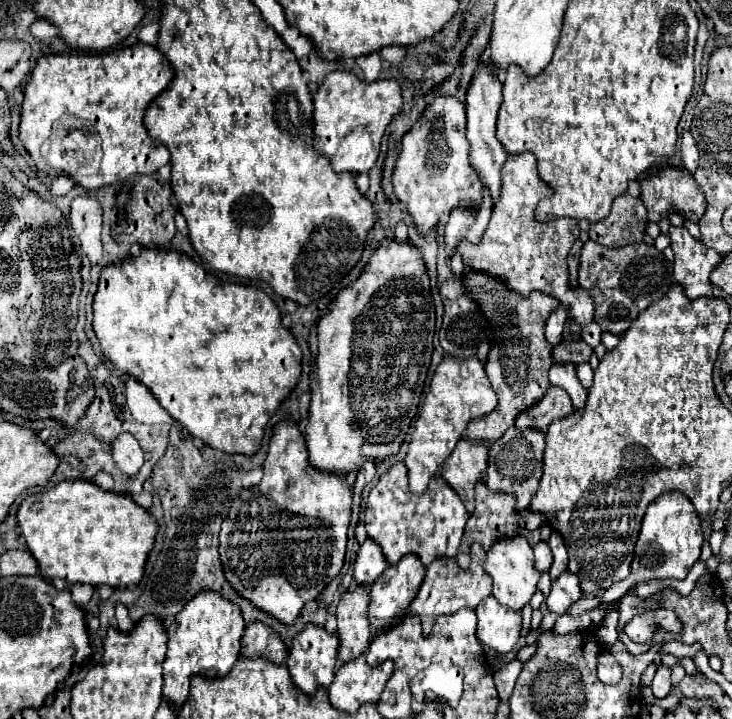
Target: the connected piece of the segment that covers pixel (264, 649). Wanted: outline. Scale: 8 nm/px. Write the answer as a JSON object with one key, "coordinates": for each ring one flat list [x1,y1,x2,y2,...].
{"coordinates":[[253,621,245,625,245,633,241,637,241,655,243,657,263,655,273,663,285,663,287,647,273,627,261,621]]}

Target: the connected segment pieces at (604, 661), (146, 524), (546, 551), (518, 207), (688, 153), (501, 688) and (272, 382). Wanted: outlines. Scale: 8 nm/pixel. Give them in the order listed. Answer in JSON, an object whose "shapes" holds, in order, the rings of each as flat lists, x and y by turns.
{"shapes":[[[609,653,599,655,599,681,605,685,619,683,619,663]],[[63,481,43,493,25,497,17,509,17,523,27,549,37,559,39,571,45,579,57,577,67,583,89,583,93,587,109,585,113,589,121,589,121,585,137,585,141,581,143,565,157,533,157,521,129,495,103,491,91,481]],[[539,541,537,545,533,545,533,551,535,551,535,567,539,571,547,571,553,563,553,555,551,555,551,549,545,541]],[[531,153,507,155,507,161,501,169,501,195,497,197,491,213,489,227,485,229,479,243,471,243,461,239,459,251,463,263,477,271,487,271,495,277,501,277,509,283,511,289,521,295,529,295,529,291,539,289,547,295,553,295,561,301,561,305,569,307,569,317,575,319,581,327,593,321,593,303,587,291,571,289,567,283,567,253,575,239,579,237,575,219,551,219,547,223,539,223,535,219,535,207,541,199,553,195,551,187,537,173,537,159]],[[685,131,685,133,681,135,681,159,683,159,683,167,685,167,687,171,695,171,699,153,697,153,695,141,693,141,693,137,691,137,689,131]],[[514,658,508,665,493,673,493,680,501,701,508,701,511,697,521,669,522,663]],[[141,249,139,257,129,257,119,263,103,267,101,277,99,277,99,287,93,297,93,329,101,343,103,355,117,369,135,377,139,383,143,383,155,395,161,407,175,421,179,421,193,437,199,437,205,445,223,453,243,453,243,455,257,453,261,447,261,439,265,435,265,425,269,417,275,413,279,403,291,393,291,389,295,387,301,375,301,349,295,343,295,337,291,335,291,331,283,327,281,313,265,291,257,287,249,287,249,285,237,285,237,283,223,285,215,277,211,277,201,265,197,265,191,257,173,249]]]}

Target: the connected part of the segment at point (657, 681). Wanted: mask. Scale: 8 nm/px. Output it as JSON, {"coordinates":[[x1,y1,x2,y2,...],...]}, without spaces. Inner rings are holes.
{"coordinates":[[659,665,657,667,657,673,653,677,653,683,651,683,651,689,653,689,653,695,655,697,667,697,669,691,671,691,671,667,667,665]]}

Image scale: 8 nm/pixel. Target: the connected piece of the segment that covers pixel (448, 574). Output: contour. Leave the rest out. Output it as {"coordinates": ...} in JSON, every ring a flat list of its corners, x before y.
{"coordinates":[[473,543,469,553,471,553,469,569,461,569,455,559,447,559,447,557,437,557,427,567,427,575,423,579,423,585,421,585,419,593,415,595,411,607,409,607,409,611,421,619,423,633,431,631,437,615,441,615,441,613,455,613,455,611,459,611,463,607,475,609,487,595,491,595,491,577,483,571,483,565,481,565,483,555,485,555,483,547]]}

